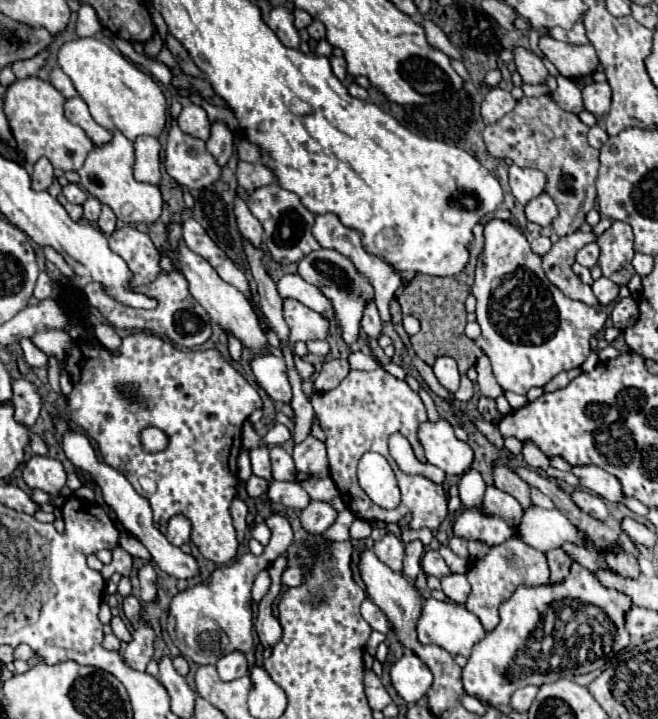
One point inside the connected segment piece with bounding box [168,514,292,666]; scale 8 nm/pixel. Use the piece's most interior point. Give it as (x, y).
(213, 618)

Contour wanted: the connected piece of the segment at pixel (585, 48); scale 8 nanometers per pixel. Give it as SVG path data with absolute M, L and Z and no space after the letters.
M548 34L540 36L538 40L540 50L544 56L558 68L558 72L566 78L578 78L578 76L588 76L596 70L598 58L596 52L590 44L568 44L568 42L558 42L550 38Z

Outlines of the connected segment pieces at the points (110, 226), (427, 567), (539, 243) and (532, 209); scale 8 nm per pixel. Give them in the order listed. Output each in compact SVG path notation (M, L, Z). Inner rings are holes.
M102 206L102 214L98 218L98 228L102 230L102 234L112 234L116 228L116 216L108 206Z
M426 550L424 552L424 556L422 556L422 570L426 574L436 576L436 578L442 578L442 576L448 576L450 574L450 568L446 566L446 562L438 554L438 550Z
M536 236L536 238L532 238L532 252L538 254L538 256L544 256L544 254L550 250L550 246L552 246L552 242L550 242L550 238L546 238L546 236Z
M540 194L540 196L532 198L532 200L526 204L524 212L526 212L528 222L536 222L536 224L540 224L540 226L550 226L552 220L554 220L556 214L558 214L558 212L556 212L556 206L554 206L554 202L552 202L552 198L550 198L548 194Z

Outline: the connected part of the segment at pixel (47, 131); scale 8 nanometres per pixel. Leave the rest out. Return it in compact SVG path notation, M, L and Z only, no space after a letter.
M24 78L8 86L4 96L4 114L8 118L18 150L24 154L28 166L34 166L38 158L46 156L54 168L60 168L64 172L78 170L86 154L92 150L94 144L86 136L86 132L64 118L64 102L66 98L58 94L58 90L46 80Z

